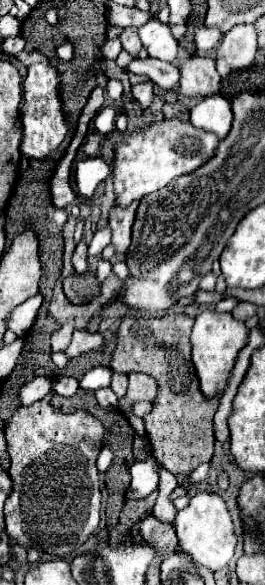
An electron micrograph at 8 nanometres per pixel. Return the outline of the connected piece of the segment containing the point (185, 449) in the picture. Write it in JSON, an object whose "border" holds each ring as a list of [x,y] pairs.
{"border":[[[166,315],[158,319],[124,319],[118,329],[116,349],[110,359],[110,367],[120,373],[140,371],[156,379],[158,393],[152,401],[152,411],[142,419],[146,437],[152,447],[152,455],[174,475],[190,475],[200,463],[208,463],[214,453],[214,433],[212,433],[212,419],[218,409],[218,399],[204,399],[200,395],[196,371],[190,361],[190,329],[194,319],[188,315]]]}

